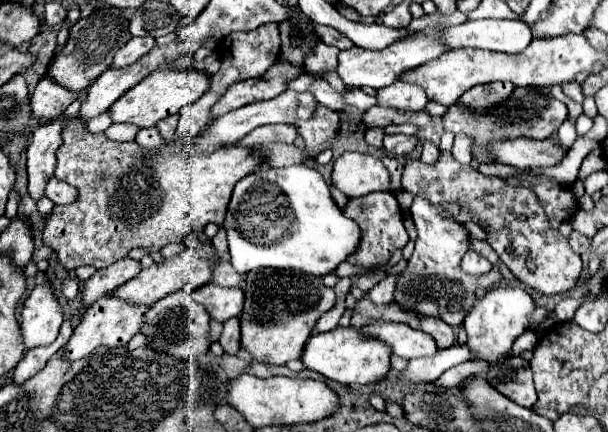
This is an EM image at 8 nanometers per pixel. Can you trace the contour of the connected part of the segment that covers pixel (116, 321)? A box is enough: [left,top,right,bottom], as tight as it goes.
[62,298,148,360]

